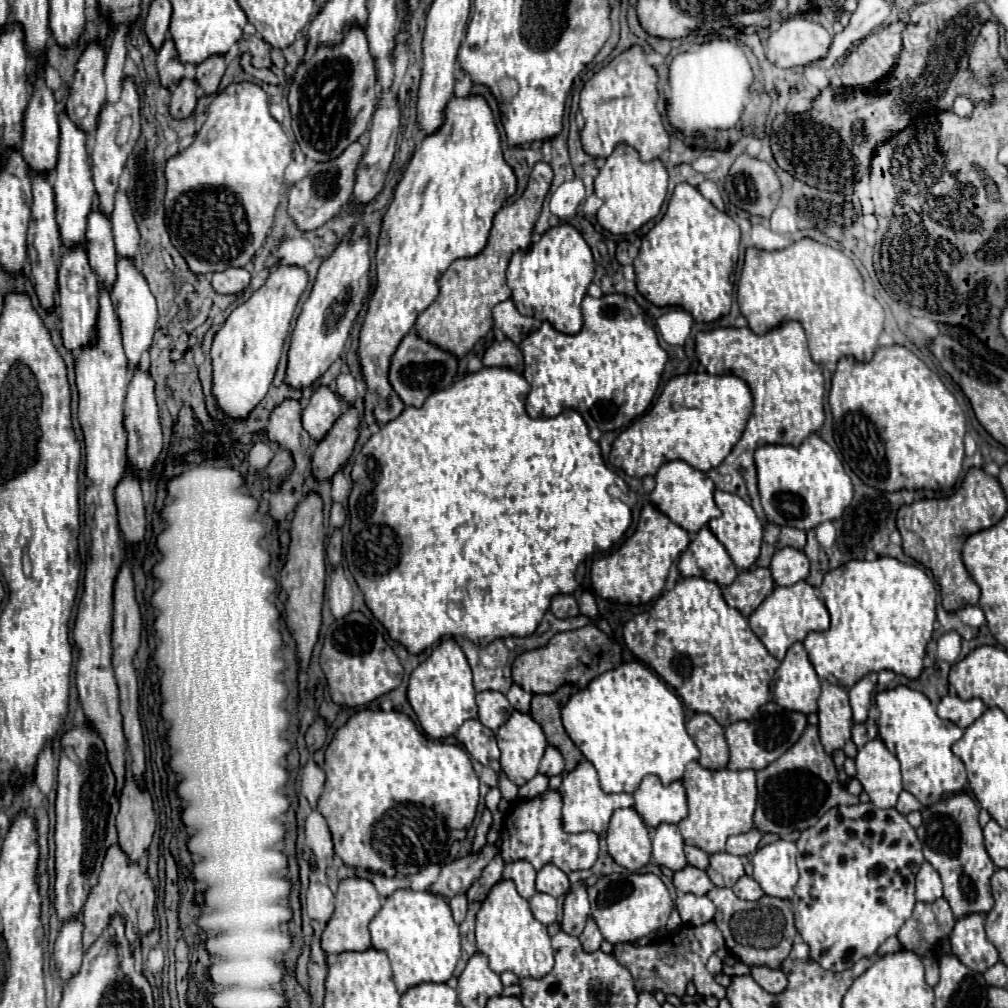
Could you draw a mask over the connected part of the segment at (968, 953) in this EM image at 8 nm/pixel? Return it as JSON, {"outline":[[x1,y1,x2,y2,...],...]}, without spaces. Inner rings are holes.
{"outline":[[966,916,956,922,952,934,952,954,970,970,982,974,990,966,994,966,998,958,998,950,992,942,988,942,984,932,984,916]]}

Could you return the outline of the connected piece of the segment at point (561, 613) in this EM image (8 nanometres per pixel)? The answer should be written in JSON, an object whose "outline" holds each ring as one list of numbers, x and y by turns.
{"outline":[[566,594,554,596,554,600,550,604,550,612,554,616,558,616,558,618,576,618,576,616,580,616,576,598,574,596,566,596]]}

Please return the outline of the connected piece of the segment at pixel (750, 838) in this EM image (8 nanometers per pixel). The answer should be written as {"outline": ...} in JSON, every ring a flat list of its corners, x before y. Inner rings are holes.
{"outline":[[754,828,746,834,738,834,738,836,730,836,728,842,726,842,726,852,730,854,736,854,736,856,748,856,748,854,754,854,756,848,758,848,758,842,760,842,762,834]]}

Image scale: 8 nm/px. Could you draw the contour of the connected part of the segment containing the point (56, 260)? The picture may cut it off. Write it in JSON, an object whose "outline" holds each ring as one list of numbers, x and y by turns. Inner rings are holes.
{"outline":[[36,174,32,180,32,218,30,218,30,228,28,228,28,256,30,256,30,266,32,266,32,276,34,276,34,286,36,294,40,300,40,306,50,312,56,302,56,292,58,292,58,266,62,262,62,240,56,224,56,212,54,212,54,190,50,186,50,180,44,174]]}

